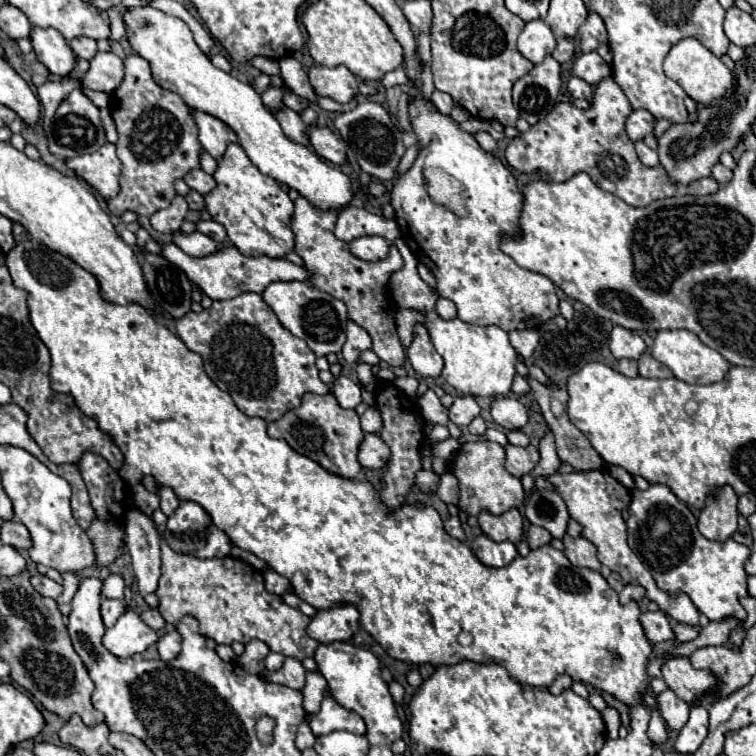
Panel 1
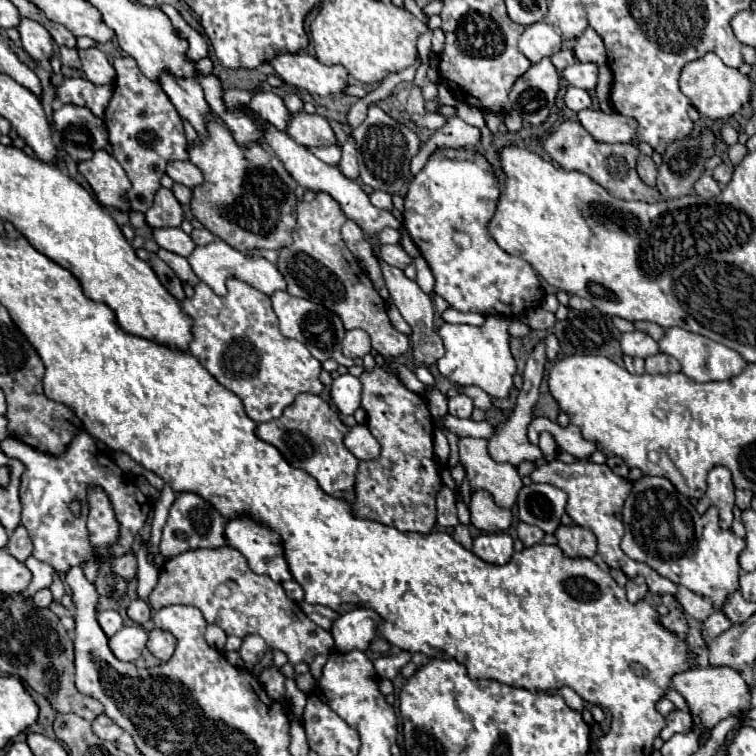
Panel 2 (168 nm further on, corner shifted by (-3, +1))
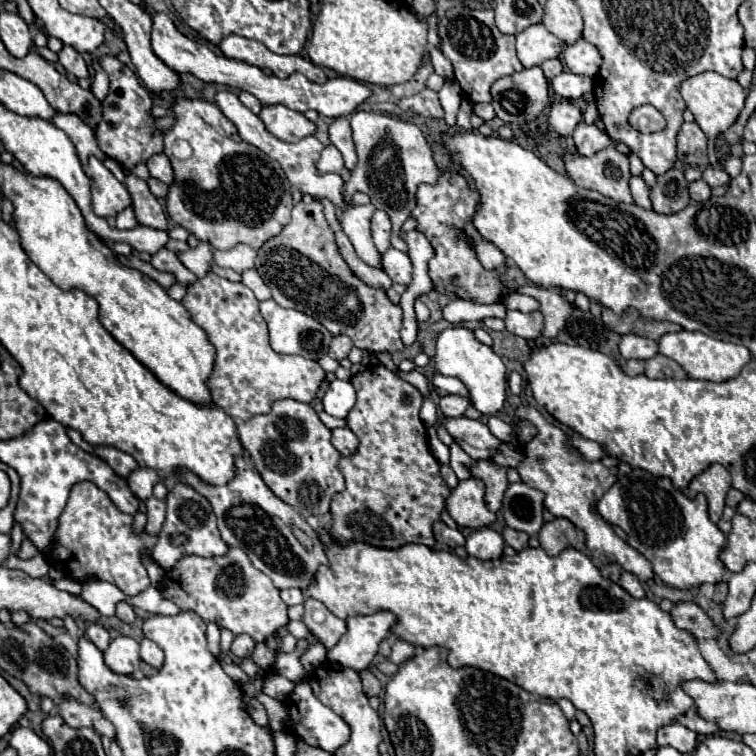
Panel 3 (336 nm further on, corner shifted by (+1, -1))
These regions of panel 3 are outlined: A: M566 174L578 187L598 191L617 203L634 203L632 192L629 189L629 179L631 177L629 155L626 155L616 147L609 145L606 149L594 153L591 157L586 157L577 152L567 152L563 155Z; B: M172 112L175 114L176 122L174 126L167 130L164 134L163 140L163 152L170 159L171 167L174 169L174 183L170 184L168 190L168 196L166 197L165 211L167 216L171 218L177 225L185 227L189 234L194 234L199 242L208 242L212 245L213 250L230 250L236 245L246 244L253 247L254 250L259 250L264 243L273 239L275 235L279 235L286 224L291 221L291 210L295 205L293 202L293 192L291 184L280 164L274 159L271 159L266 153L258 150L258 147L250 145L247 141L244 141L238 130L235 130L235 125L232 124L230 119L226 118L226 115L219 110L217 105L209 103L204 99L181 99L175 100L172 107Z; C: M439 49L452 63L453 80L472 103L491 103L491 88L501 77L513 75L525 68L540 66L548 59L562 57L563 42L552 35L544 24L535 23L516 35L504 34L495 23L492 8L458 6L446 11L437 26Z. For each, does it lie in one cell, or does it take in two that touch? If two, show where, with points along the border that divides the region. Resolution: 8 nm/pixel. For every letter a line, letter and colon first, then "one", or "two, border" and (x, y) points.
A: one
B: one
C: two, border (515, 35), (515, 53), (519, 62), (525, 67)

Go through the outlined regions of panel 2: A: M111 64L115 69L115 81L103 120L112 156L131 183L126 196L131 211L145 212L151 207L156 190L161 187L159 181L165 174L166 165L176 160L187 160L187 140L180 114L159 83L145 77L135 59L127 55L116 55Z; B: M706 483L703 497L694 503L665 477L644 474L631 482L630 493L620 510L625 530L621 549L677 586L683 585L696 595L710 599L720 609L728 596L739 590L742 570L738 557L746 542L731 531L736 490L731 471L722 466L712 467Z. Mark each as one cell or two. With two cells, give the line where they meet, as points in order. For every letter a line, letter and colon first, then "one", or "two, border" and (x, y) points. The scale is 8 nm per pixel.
A: one
B: two, border (695, 503), (694, 507), (700, 513), (713, 504), (718, 511), (720, 526), (730, 529)

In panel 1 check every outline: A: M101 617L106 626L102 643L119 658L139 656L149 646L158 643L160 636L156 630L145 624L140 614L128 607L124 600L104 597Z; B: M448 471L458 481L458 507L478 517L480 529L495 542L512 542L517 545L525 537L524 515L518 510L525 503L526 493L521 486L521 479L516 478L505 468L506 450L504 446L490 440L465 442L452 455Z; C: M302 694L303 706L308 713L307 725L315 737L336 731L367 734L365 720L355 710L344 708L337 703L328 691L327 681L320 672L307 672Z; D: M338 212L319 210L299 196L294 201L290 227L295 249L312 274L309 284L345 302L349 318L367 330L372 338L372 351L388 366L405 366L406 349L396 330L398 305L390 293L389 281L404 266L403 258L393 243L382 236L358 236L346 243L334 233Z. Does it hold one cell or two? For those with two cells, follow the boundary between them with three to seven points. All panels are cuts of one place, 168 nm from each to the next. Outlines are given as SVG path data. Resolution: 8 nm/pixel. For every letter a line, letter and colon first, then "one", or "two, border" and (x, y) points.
A: two, border (127, 606), (116, 622), (106, 628)
B: two, border (517, 508), (507, 509), (498, 515), (484, 510), (478, 517)
C: two, border (328, 692), (321, 698), (319, 709), (308, 715)
D: two, border (348, 243), (347, 248), (356, 257), (367, 260), (383, 259), (387, 255), (391, 243)

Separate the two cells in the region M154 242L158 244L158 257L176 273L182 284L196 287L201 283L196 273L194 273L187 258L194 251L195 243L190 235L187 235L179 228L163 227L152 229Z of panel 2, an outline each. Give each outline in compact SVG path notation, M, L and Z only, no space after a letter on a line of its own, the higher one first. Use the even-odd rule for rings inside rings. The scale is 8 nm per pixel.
M163 227L152 229L154 235L154 242L158 244L159 248L177 253L181 257L188 258L190 253L194 251L195 243L192 242L190 235L187 235L179 228Z
M159 248L157 255L164 261L164 263L167 263L174 273L176 273L176 276L182 281L182 284L196 287L198 283L201 283L198 276L196 276L196 273L194 273L190 263L188 263L187 258L162 248Z

